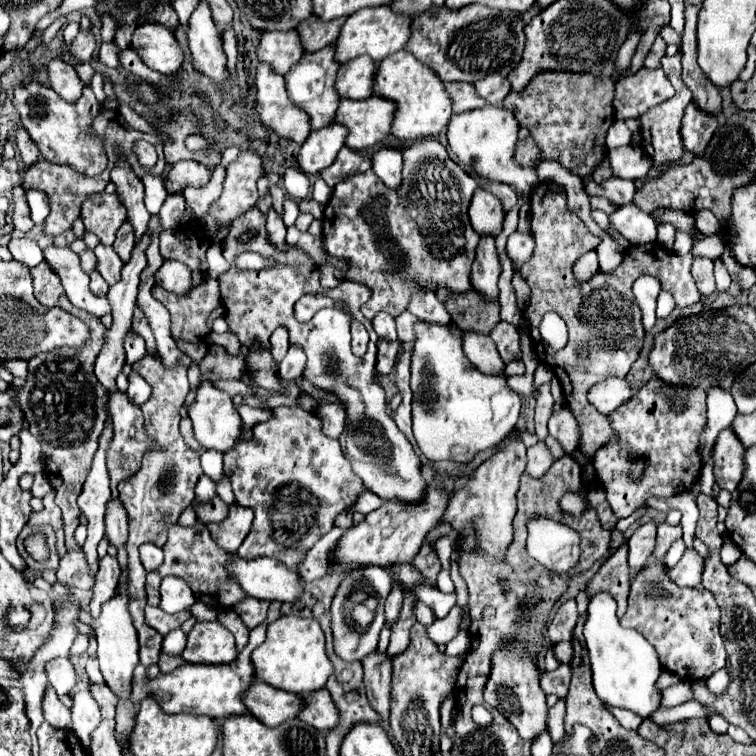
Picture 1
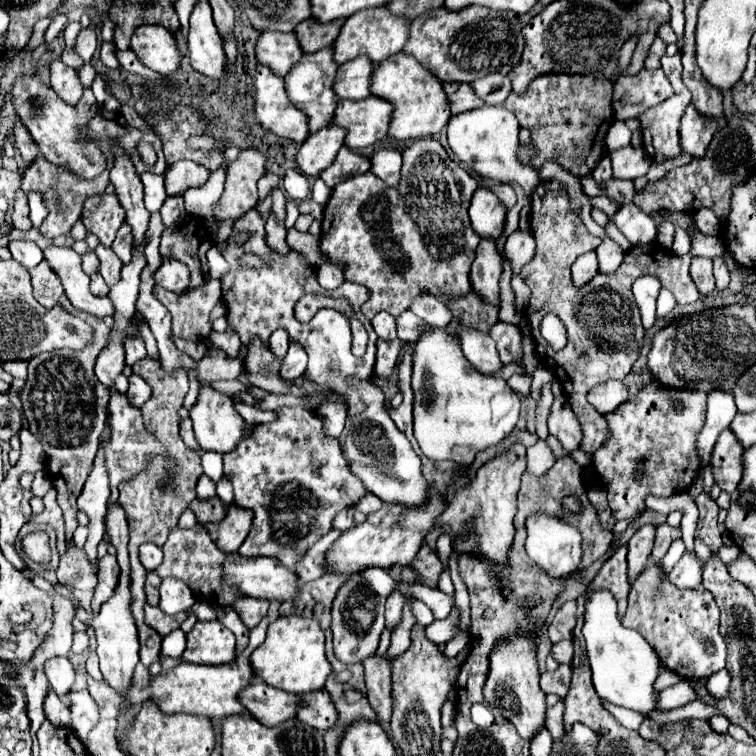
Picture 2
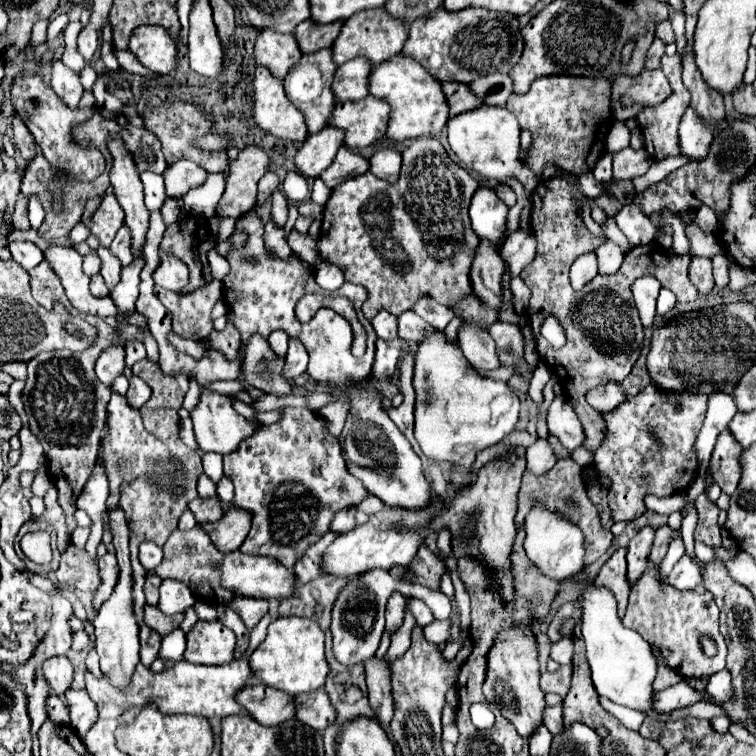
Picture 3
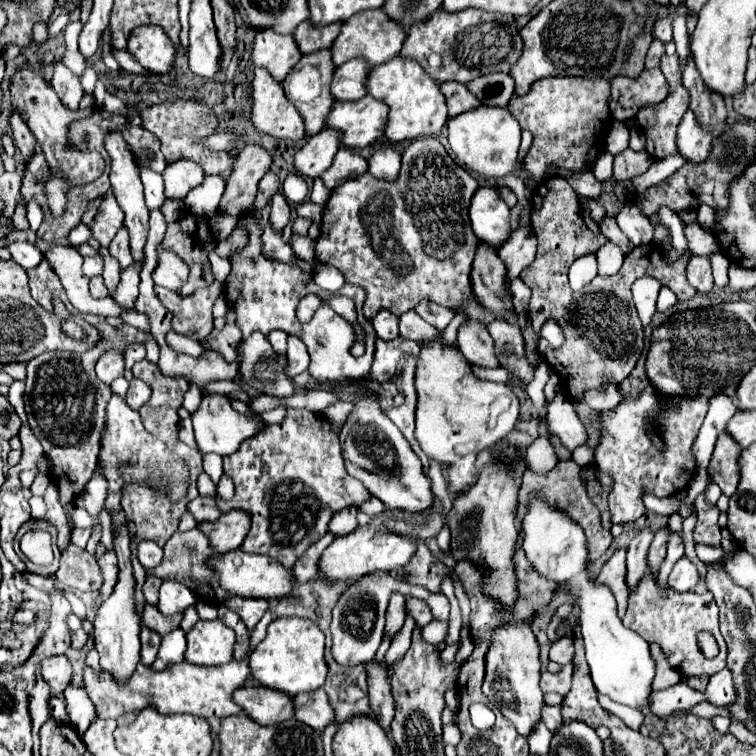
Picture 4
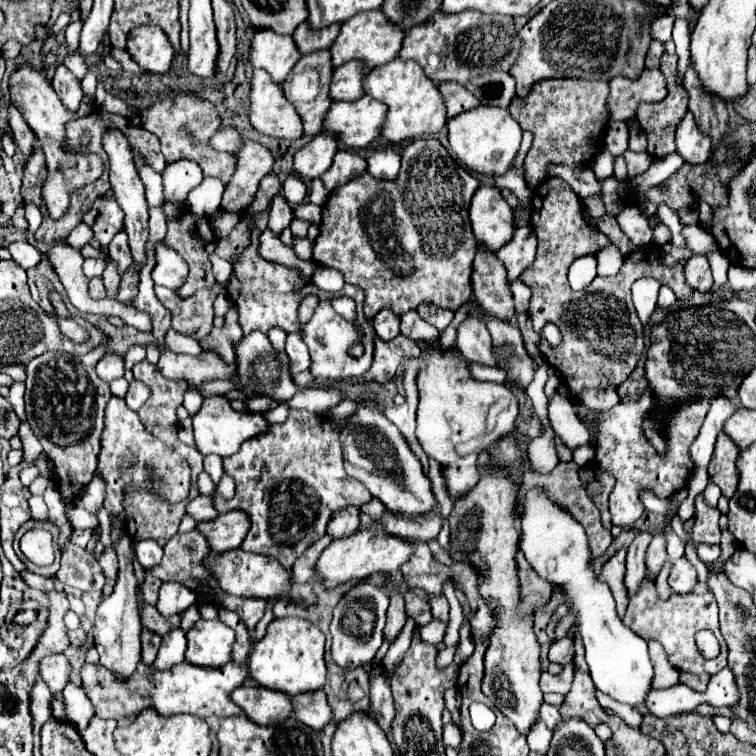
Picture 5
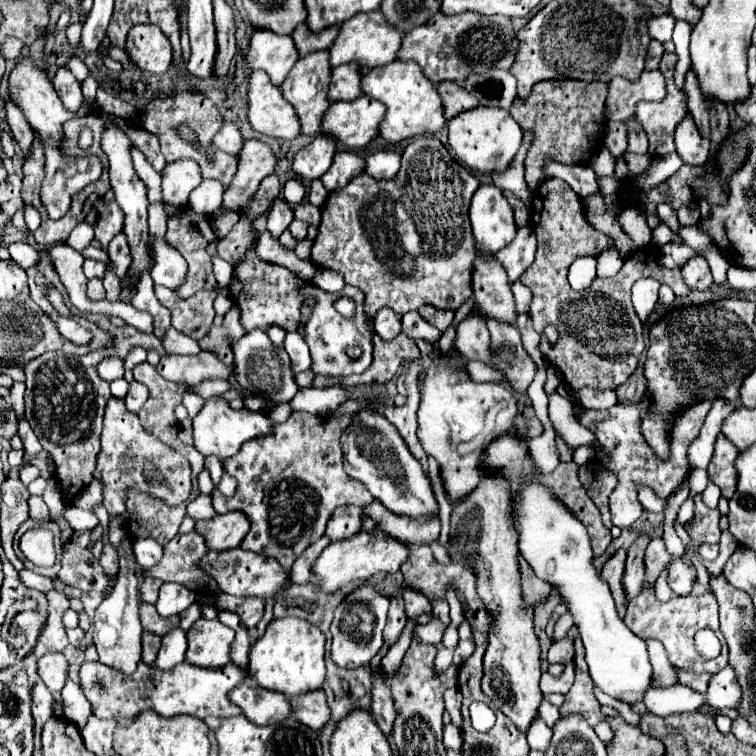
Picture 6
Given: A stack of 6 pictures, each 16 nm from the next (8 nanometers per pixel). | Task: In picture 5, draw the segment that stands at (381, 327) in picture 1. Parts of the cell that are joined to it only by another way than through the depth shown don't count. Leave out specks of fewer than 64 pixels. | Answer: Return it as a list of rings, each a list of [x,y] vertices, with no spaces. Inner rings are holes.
[[[382,308],[372,318],[372,326],[382,340],[394,340],[400,334],[398,324],[400,324],[400,316],[396,316],[394,312],[388,312],[388,308]]]

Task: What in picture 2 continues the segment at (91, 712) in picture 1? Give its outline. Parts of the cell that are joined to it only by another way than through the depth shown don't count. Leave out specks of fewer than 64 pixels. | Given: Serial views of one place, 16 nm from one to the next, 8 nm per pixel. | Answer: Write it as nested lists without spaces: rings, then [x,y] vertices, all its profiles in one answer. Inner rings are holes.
[[[70,692],[68,698],[72,700],[70,712],[72,712],[72,730],[82,740],[84,746],[88,746],[88,734],[100,720],[100,710],[96,708],[96,702],[86,692]]]

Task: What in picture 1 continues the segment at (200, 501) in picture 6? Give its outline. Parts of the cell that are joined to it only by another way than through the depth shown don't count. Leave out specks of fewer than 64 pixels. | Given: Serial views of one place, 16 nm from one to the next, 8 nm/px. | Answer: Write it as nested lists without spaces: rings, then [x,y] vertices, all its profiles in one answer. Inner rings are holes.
[[[216,496],[212,502],[198,506],[196,514],[204,522],[222,522],[228,516],[228,504],[220,496]]]

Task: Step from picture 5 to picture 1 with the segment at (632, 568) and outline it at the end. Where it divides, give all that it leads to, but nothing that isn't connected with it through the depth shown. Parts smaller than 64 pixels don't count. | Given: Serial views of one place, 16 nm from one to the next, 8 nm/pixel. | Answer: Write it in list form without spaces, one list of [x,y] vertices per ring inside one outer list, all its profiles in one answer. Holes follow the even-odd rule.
[[[646,522],[646,524],[638,526],[634,530],[634,534],[630,536],[628,562],[632,568],[632,576],[636,572],[640,572],[640,568],[644,568],[644,564],[648,564],[648,560],[652,558],[652,552],[656,546],[656,530],[658,530],[656,522]]]

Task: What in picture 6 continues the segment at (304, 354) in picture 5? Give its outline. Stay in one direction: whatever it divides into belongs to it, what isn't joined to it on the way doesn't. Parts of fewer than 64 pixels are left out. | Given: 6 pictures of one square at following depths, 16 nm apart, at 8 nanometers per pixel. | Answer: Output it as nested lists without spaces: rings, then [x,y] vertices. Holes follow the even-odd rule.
[[[288,332],[286,334],[284,348],[286,348],[288,356],[290,356],[290,364],[292,364],[294,374],[304,372],[304,370],[310,368],[310,364],[312,364],[310,352],[308,352],[308,346],[306,346],[306,342],[302,340],[302,336],[298,332]]]

